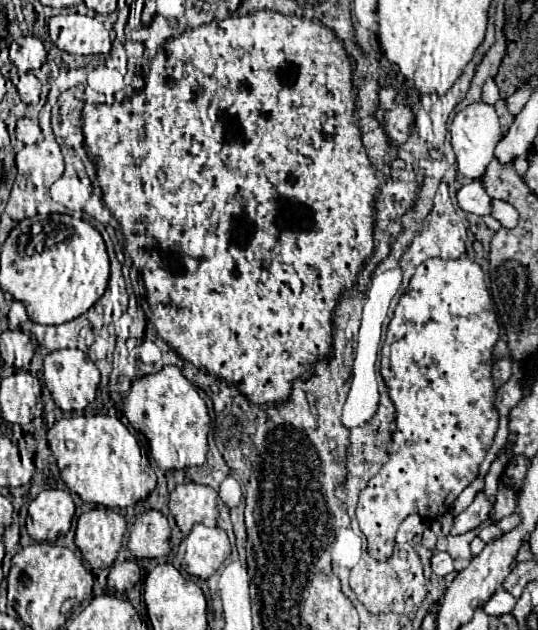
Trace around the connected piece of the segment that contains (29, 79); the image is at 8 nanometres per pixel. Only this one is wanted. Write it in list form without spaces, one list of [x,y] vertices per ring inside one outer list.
[[[23,73],[17,83],[17,93],[23,103],[39,103],[41,83],[33,73]]]

